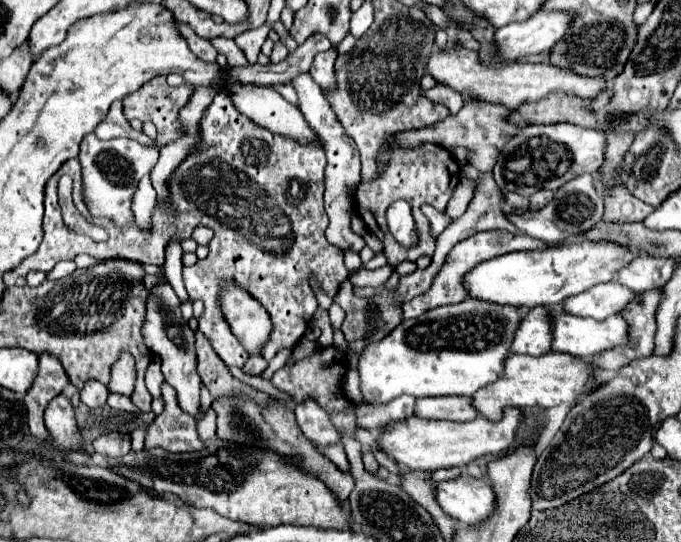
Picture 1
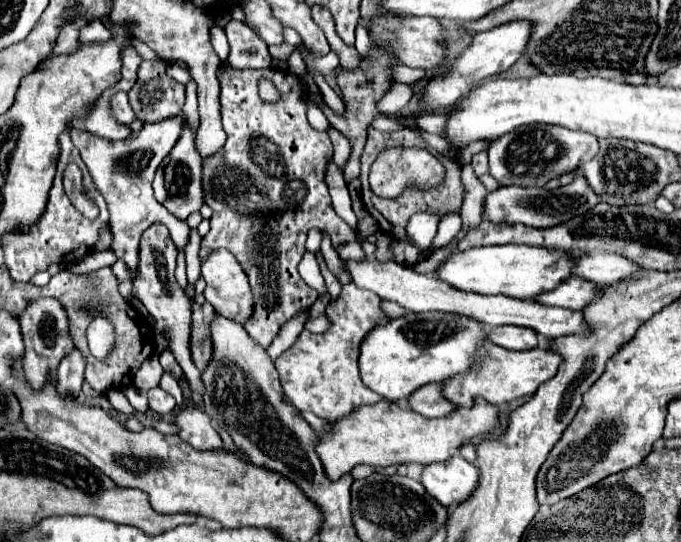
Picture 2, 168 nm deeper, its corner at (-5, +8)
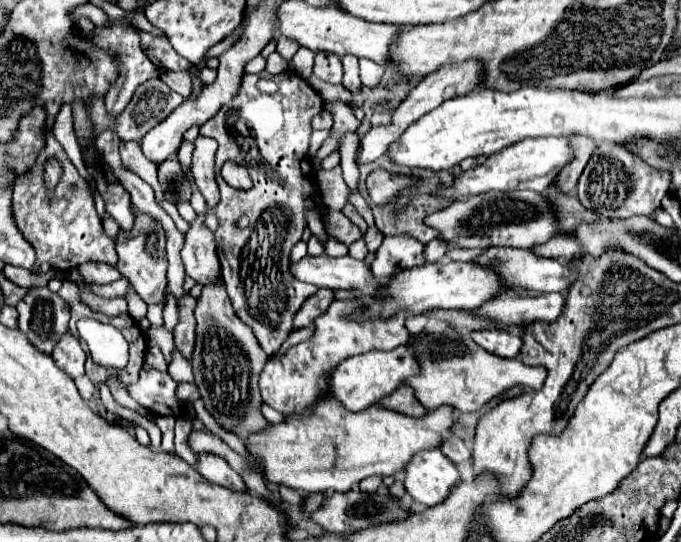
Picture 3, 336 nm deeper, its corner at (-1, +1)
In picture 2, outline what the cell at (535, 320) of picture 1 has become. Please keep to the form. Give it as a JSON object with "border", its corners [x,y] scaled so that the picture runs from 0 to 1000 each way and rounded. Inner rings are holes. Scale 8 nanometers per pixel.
{"border":[[[728,601],[717,613],[717,624],[746,646],[778,646],[790,638],[790,616],[769,601]]]}

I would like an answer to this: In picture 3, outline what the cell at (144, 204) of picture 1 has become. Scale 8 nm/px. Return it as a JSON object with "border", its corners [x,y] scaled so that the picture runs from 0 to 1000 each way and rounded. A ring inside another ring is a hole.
{"border":[[[194,386],[197,393],[197,419],[191,426],[173,426],[170,463],[176,470],[176,504],[191,518],[200,541],[214,559],[232,559],[244,537],[244,430],[238,415],[223,404],[220,397]]]}

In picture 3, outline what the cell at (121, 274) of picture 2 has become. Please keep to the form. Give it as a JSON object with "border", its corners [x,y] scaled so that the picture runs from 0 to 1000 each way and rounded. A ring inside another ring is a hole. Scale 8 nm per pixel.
{"border":[[[123,485],[123,489],[117,489],[117,504],[126,518],[135,518],[141,526],[164,522],[179,511],[170,493],[162,493],[156,485]]]}

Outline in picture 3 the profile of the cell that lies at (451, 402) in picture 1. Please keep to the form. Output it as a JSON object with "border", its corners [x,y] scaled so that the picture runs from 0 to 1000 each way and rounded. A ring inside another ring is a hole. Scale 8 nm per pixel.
{"border":[[[587,710],[579,725],[573,725],[564,736],[558,736],[555,747],[567,751],[567,755],[579,755],[584,762],[596,762],[602,769],[626,766],[626,755],[614,744],[614,736],[608,732],[608,721],[599,710]]]}

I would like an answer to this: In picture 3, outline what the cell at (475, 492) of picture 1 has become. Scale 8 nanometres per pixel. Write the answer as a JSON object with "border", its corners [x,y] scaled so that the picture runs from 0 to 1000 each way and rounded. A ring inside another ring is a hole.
{"border":[[[646,828],[611,836],[593,862],[593,899],[605,921],[626,935],[649,928],[661,902],[675,887],[667,854],[649,839]]]}

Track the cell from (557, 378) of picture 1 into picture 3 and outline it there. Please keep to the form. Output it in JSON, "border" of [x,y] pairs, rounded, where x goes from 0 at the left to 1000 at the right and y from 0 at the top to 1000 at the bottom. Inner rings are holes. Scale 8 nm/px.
{"border":[[[655,603],[649,614],[620,614],[611,618],[605,637],[617,685],[593,707],[608,718],[611,736],[628,758],[637,758],[646,747],[667,747],[675,762],[693,762],[755,710],[767,710],[769,718],[793,718],[802,699],[799,677],[775,677],[761,662],[737,662],[722,655],[699,637],[690,614],[675,607]]]}

